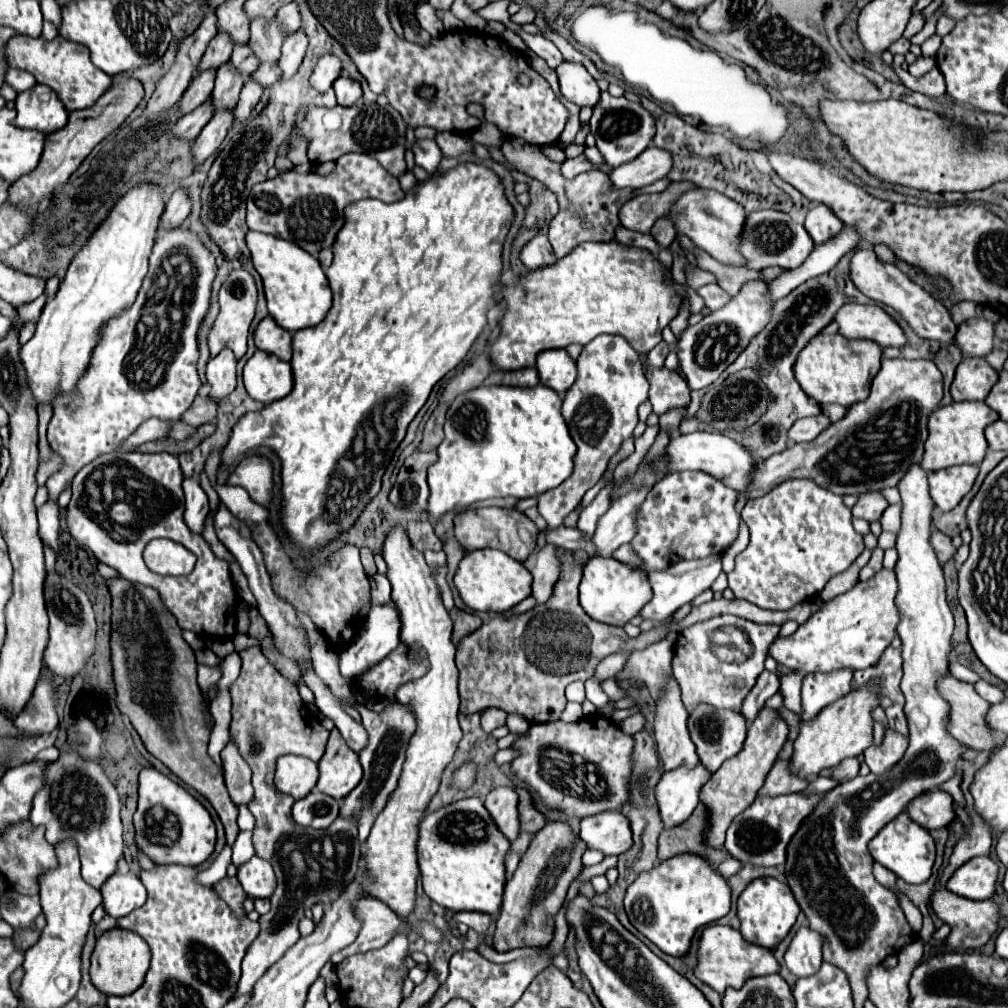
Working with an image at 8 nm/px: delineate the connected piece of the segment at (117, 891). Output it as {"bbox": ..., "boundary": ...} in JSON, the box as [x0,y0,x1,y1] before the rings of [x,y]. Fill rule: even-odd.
{"bbox":[102,873,146,919],"boundary":[[[114,873],[102,887],[102,905],[106,913],[114,919],[132,913],[134,909],[142,907],[146,901],[146,889],[142,881],[130,873]]]}

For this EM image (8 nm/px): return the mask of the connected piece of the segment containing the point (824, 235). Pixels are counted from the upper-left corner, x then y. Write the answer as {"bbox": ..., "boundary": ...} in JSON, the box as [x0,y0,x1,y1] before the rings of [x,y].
{"bbox":[804,205,844,245],"boundary":[[[814,205],[806,215],[804,227],[810,233],[810,237],[814,239],[814,243],[820,245],[820,243],[830,241],[834,235],[838,235],[842,231],[844,223],[826,205]]]}

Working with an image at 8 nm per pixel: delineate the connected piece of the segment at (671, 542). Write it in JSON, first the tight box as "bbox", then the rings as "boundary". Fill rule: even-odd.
{"bbox":[630,471,740,573],"boundary":[[[680,471],[662,477],[638,513],[638,531],[630,541],[632,549],[644,559],[646,573],[666,569],[680,559],[708,557],[732,545],[738,537],[740,515],[736,511],[736,491],[714,477],[696,471]]]}

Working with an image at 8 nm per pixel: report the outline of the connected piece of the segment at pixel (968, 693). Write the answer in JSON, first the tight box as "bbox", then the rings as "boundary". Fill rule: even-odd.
{"bbox":[938,675,1000,751],"boundary":[[[952,675],[944,677],[938,681],[938,689],[940,689],[940,695],[946,697],[946,701],[950,703],[952,711],[950,711],[950,723],[948,723],[948,729],[950,733],[962,741],[962,745],[974,749],[974,751],[996,751],[1000,747],[1000,741],[996,739],[994,731],[988,727],[986,723],[986,713],[988,713],[988,707],[990,703],[984,701],[976,691],[974,691],[974,685],[970,683],[964,683],[964,681],[958,681],[954,679]]]}

